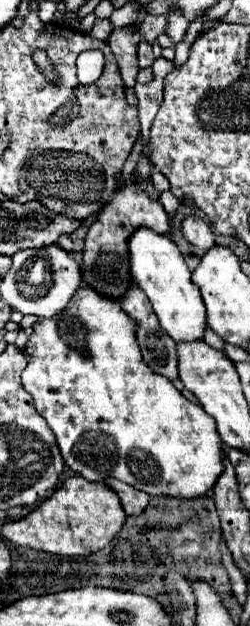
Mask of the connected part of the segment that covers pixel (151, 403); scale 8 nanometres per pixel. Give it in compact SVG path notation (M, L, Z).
M80 287L64 311L34 325L34 333L24 349L28 367L22 373L24 389L32 395L34 409L44 415L56 435L66 465L88 481L116 477L148 495L178 499L198 499L212 491L224 471L224 443L212 419L200 405L190 403L170 379L148 371L132 335L132 319L124 315L120 303L100 299L96 291Z

